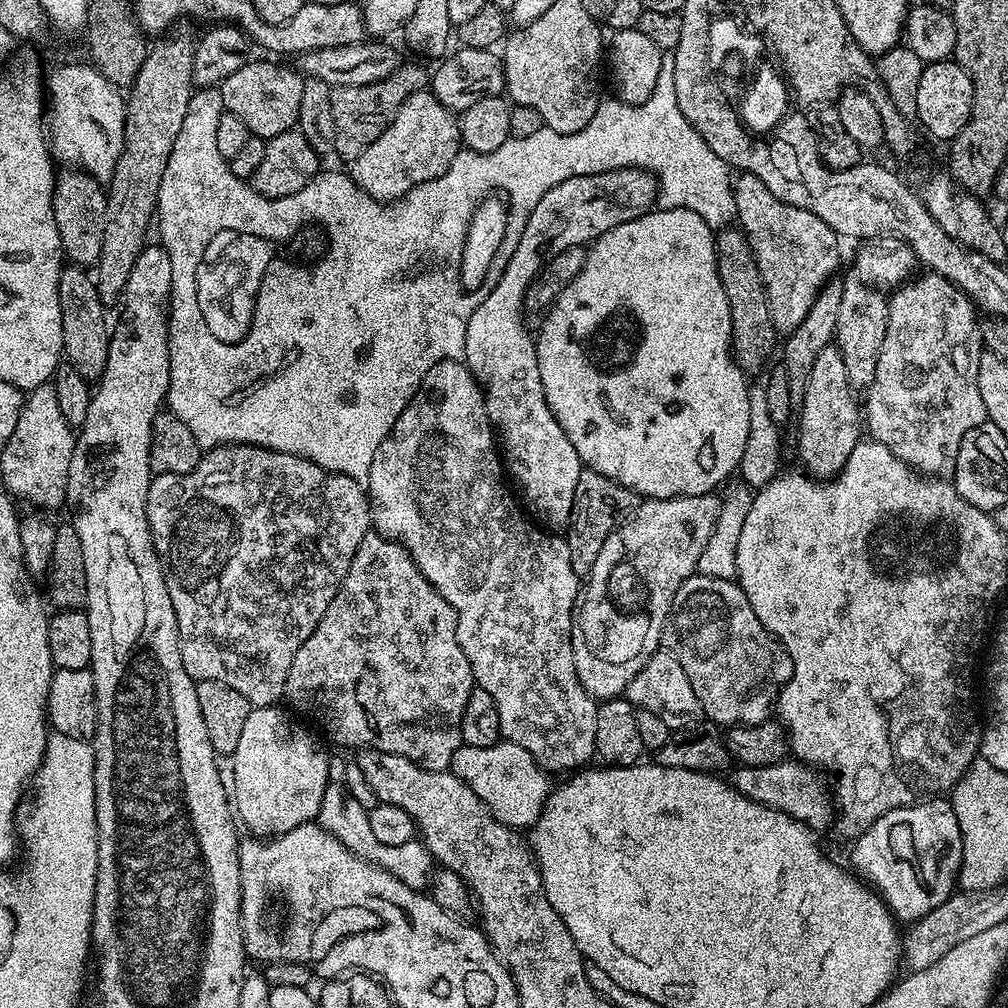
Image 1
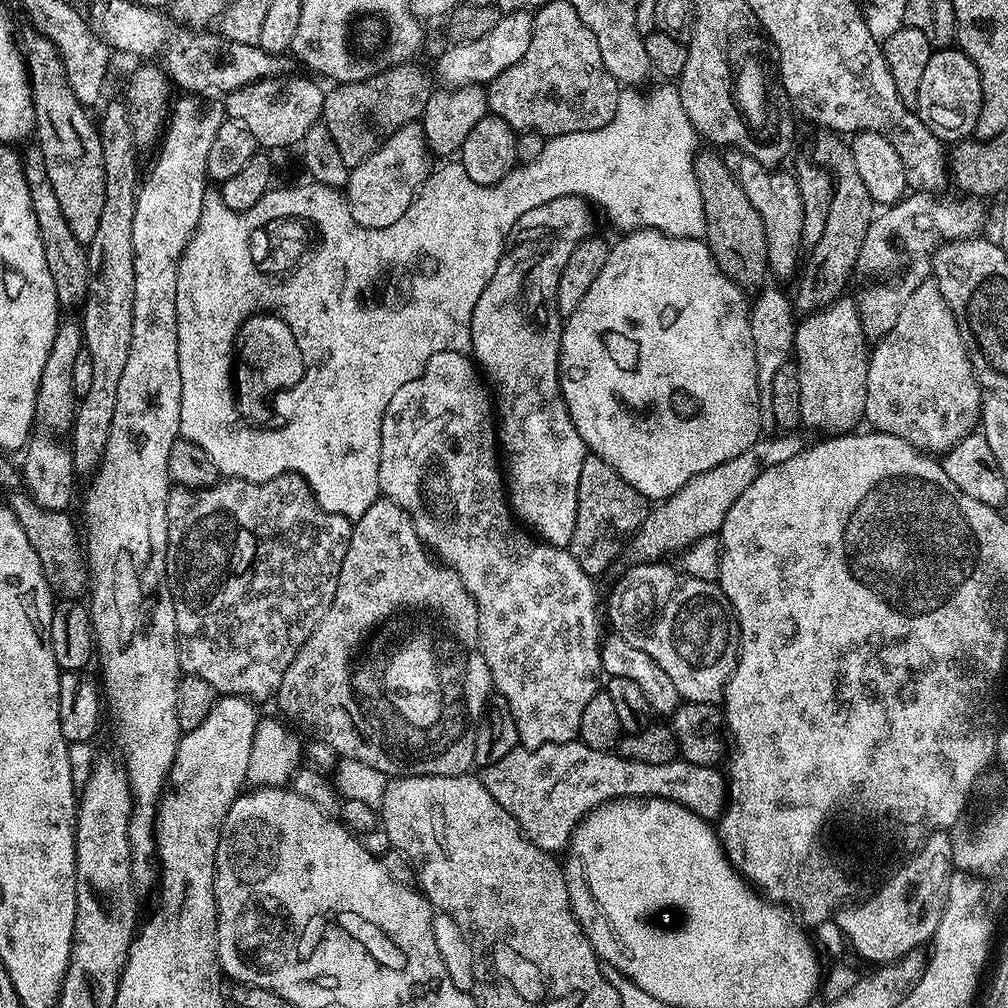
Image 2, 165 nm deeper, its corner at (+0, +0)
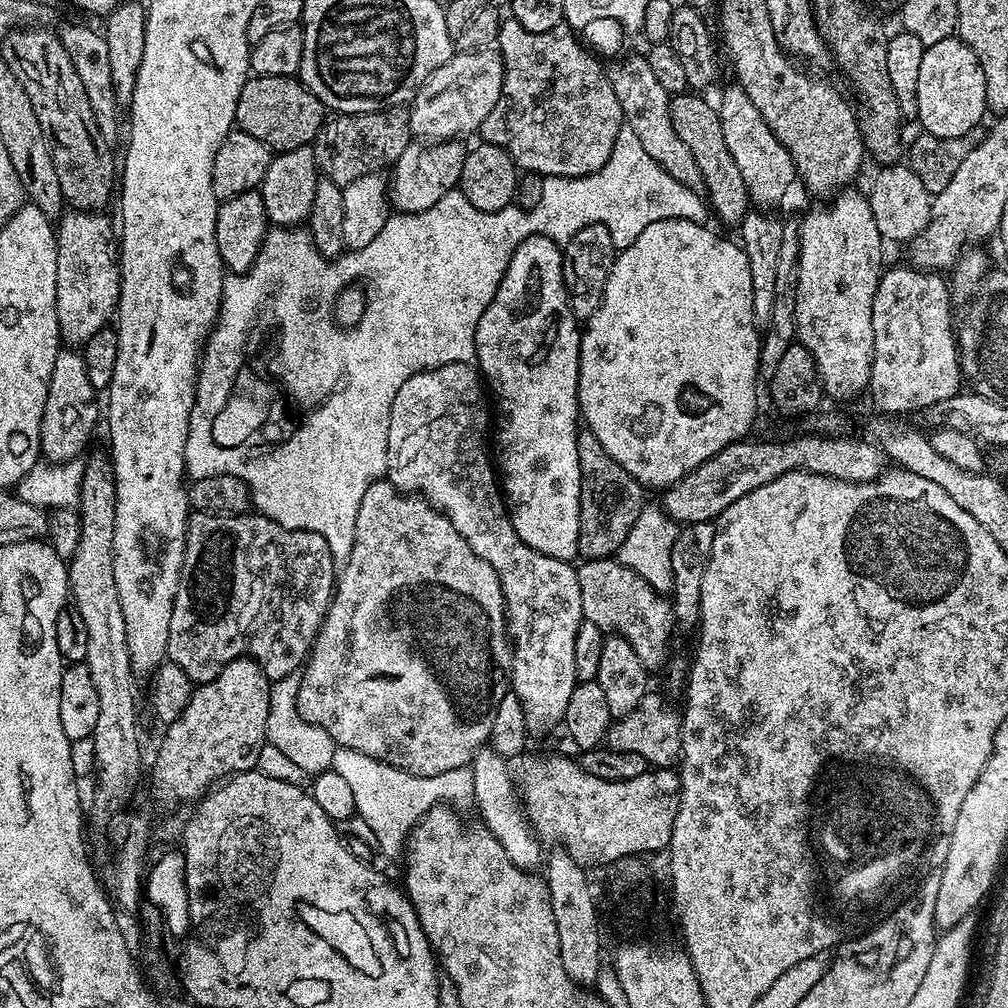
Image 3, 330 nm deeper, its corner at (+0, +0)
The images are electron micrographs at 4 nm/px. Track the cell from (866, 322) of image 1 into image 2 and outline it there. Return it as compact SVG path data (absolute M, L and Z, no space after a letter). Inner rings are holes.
M913 191L896 204L885 207L881 211L884 213L873 219L870 230L866 230L862 250L858 250L855 275L865 276L868 281L861 286L860 293L855 293L854 299L862 330L869 341L881 340L894 330L894 322L898 322L898 314L902 314L906 298L910 298L910 294L914 294L914 290L933 275L932 251L937 247L936 239L941 236L944 242L966 240L975 237L979 233L976 231L983 226L984 208L979 199L940 199L944 198Z

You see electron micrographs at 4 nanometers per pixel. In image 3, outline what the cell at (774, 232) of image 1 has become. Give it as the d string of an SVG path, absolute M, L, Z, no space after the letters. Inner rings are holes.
M732 86L724 92L718 103L722 134L726 137L726 150L738 162L738 170L742 174L742 182L746 182L749 201L756 206L776 204L788 192L792 180L797 179L796 167L782 142L774 138L774 130L766 126L766 118L758 114L758 106L750 102L750 98L739 86Z

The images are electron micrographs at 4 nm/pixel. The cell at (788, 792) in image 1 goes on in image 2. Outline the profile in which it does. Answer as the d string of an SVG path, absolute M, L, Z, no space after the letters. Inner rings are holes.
M575 739L565 744L543 744L541 748L517 746L506 758L487 765L482 779L498 806L515 818L521 830L543 852L557 854L567 849L573 830L587 813L621 796L667 796L702 817L715 817L726 804L726 780L716 771L715 767L692 764L683 758L662 766L646 766L646 762L627 760L615 751L590 750Z

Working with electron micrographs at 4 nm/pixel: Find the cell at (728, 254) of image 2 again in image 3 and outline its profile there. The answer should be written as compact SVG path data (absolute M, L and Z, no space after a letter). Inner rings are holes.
M676 94L671 97L670 122L674 126L674 134L682 138L682 142L694 154L694 162L698 162L698 170L702 170L702 182L707 203L713 217L717 216L724 224L739 225L741 218L750 210L750 201L746 182L742 182L742 174L738 170L738 162L726 150L726 137L722 134L722 122L719 111L703 100L700 94Z

